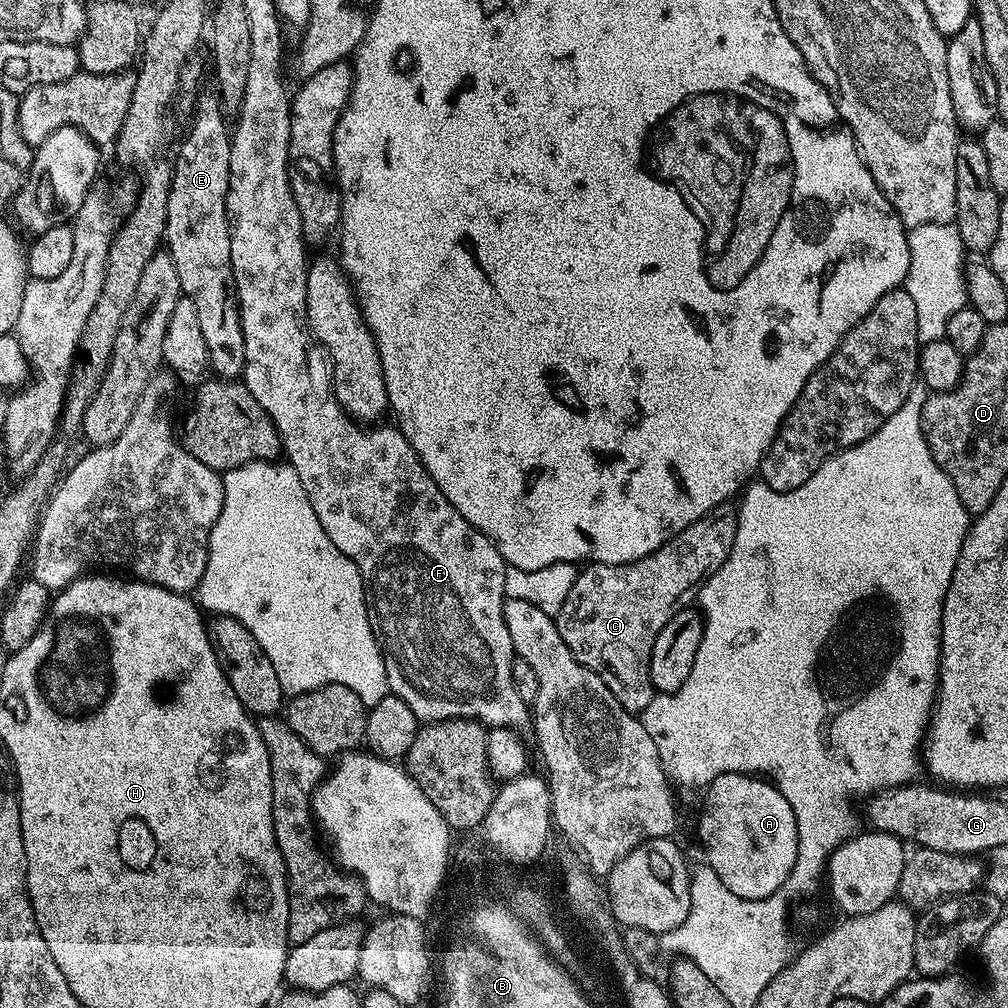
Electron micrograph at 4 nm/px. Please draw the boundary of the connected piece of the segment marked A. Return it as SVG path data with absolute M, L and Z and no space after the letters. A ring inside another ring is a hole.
M722 773L703 794L704 809L696 832L704 847L703 859L722 878L722 886L747 900L761 900L781 891L794 870L800 845L790 802L767 779L742 773Z

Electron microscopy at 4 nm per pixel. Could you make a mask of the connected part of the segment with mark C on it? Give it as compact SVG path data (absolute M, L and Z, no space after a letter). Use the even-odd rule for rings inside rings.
M731 503L719 504L698 518L698 522L686 526L682 534L670 538L670 542L654 550L654 554L646 554L646 558L629 564L589 563L577 571L574 586L570 586L570 594L566 594L566 602L562 602L562 610L554 618L558 634L562 634L562 642L570 646L570 654L574 654L582 666L594 670L594 674L606 682L610 694L618 698L627 712L641 714L650 704L654 689L648 667L654 650L654 638L658 638L662 626L666 626L674 614L689 607L699 597L700 587L716 573L722 562L726 562L734 546L736 514L737 509Z

